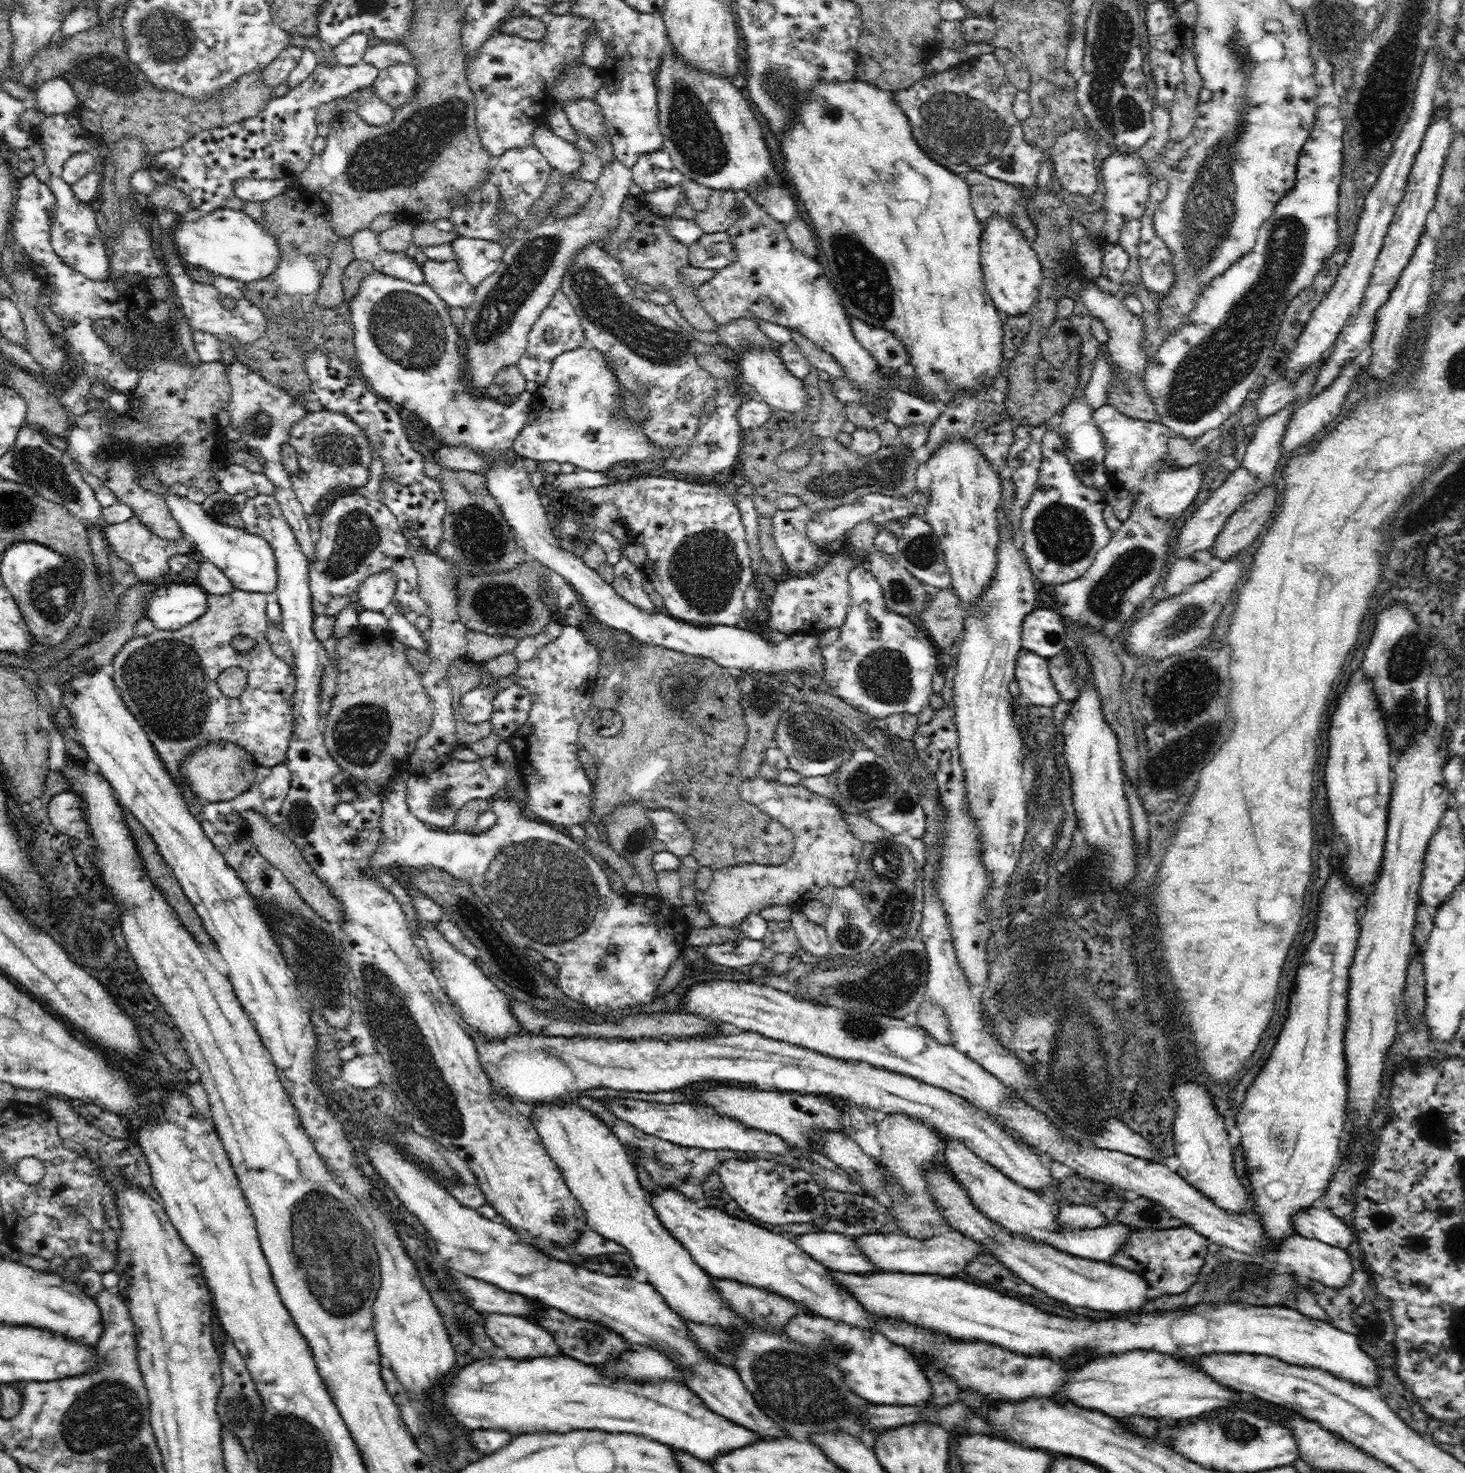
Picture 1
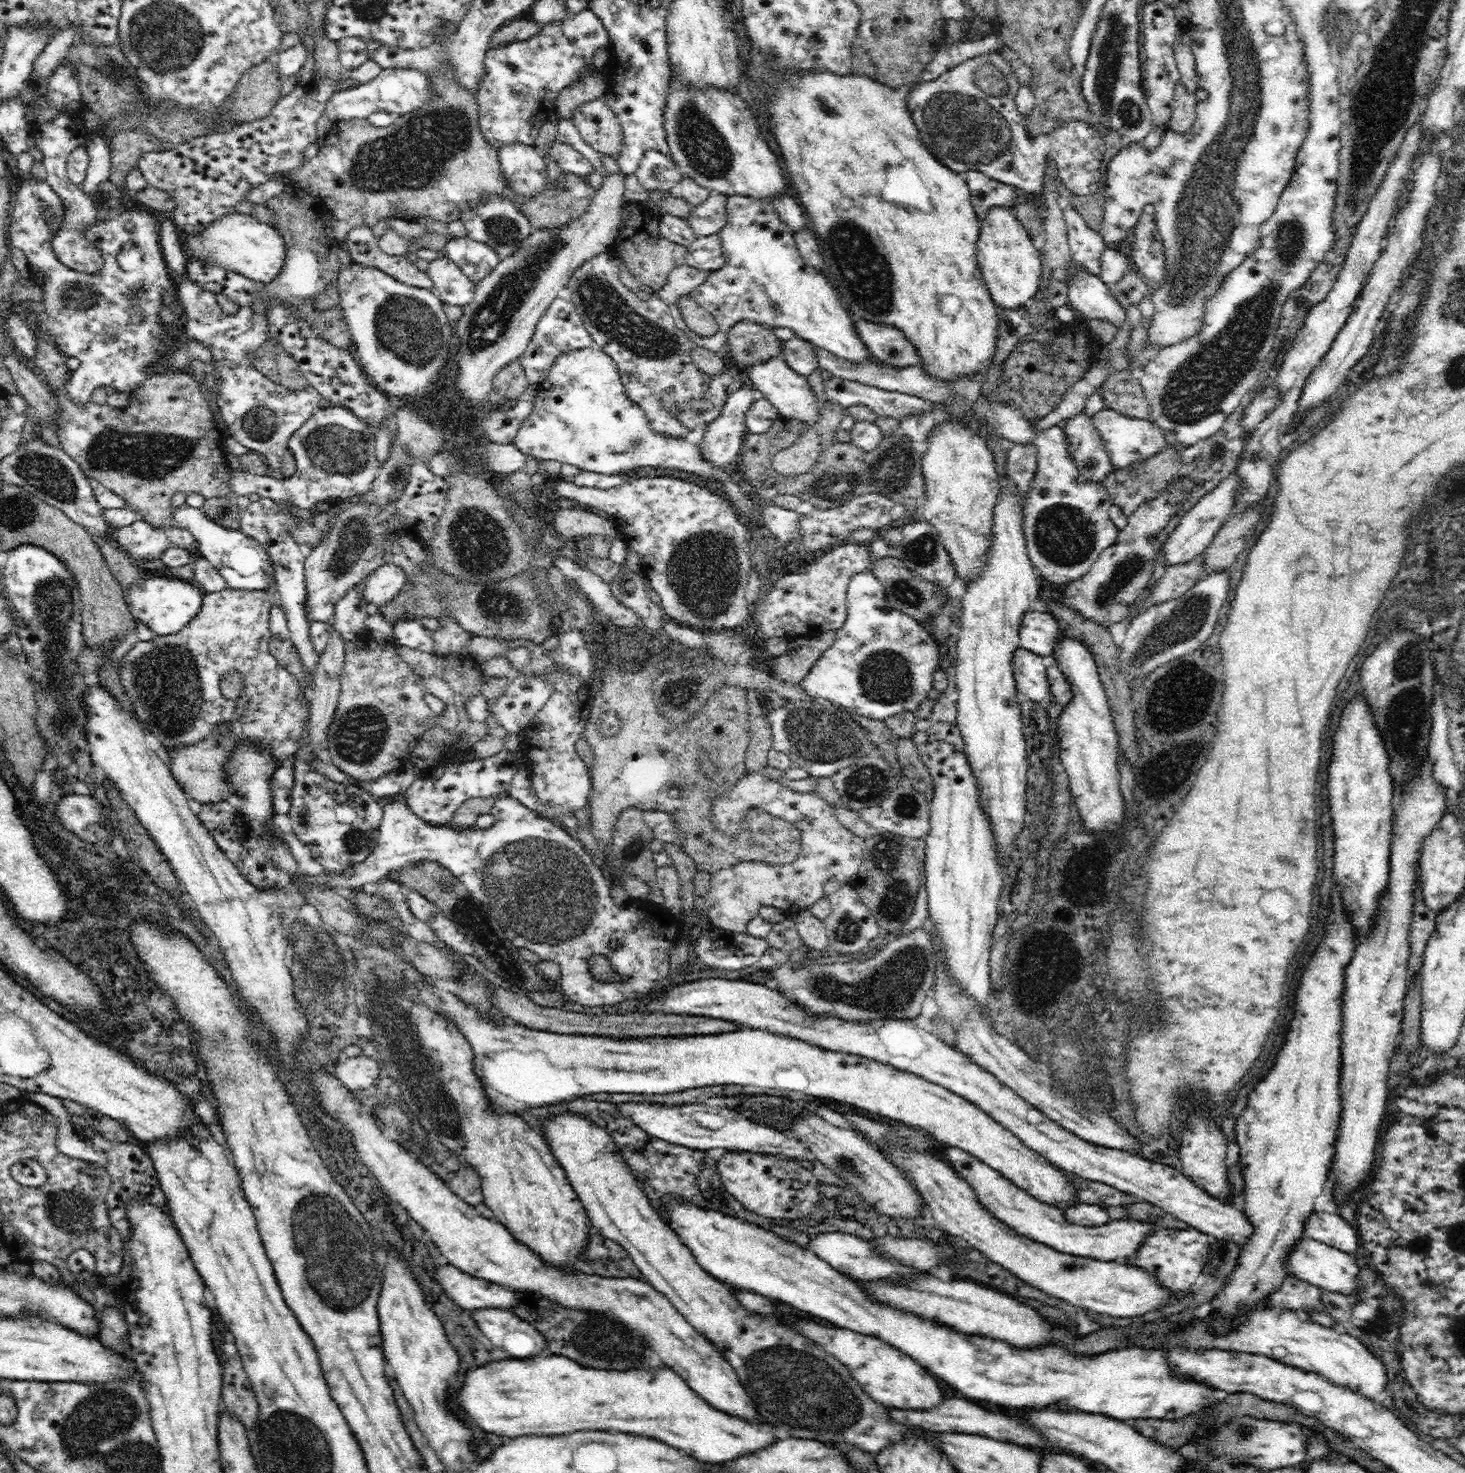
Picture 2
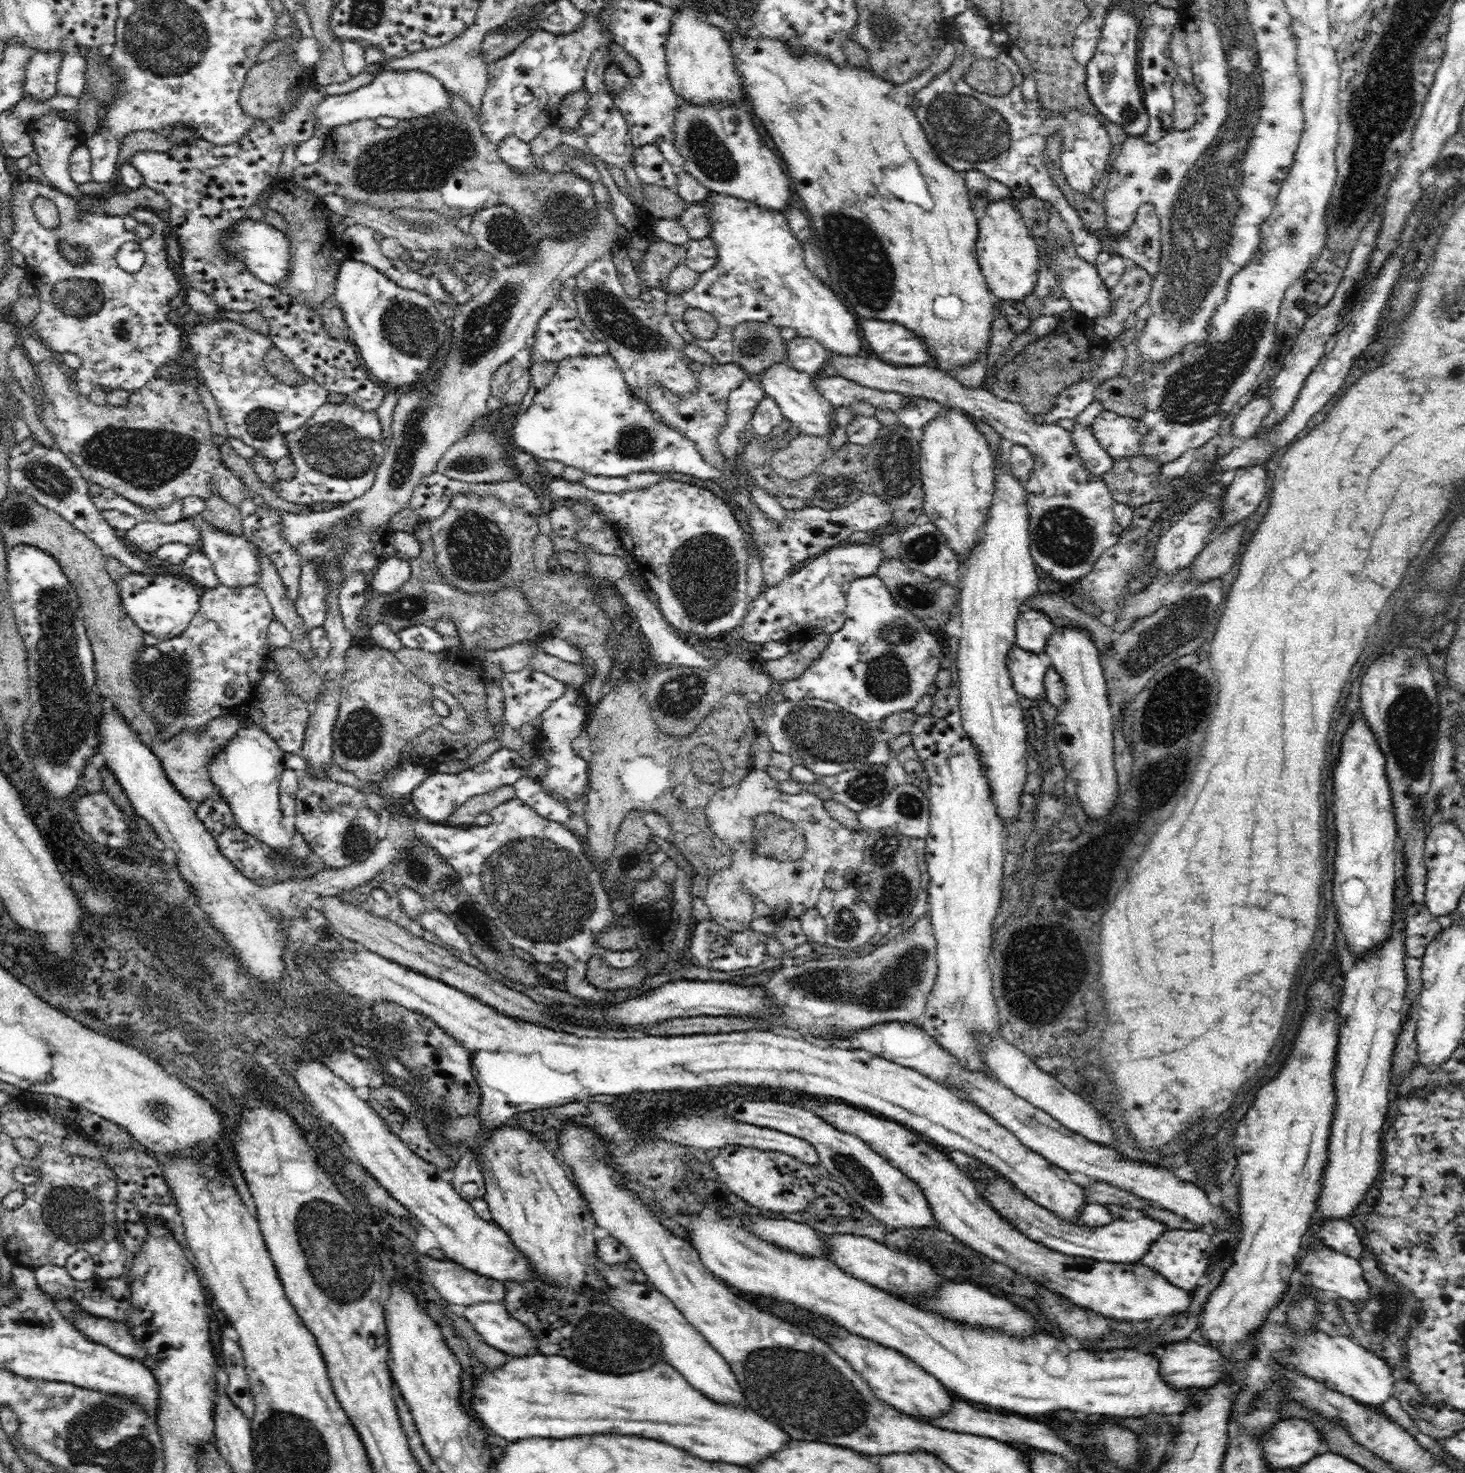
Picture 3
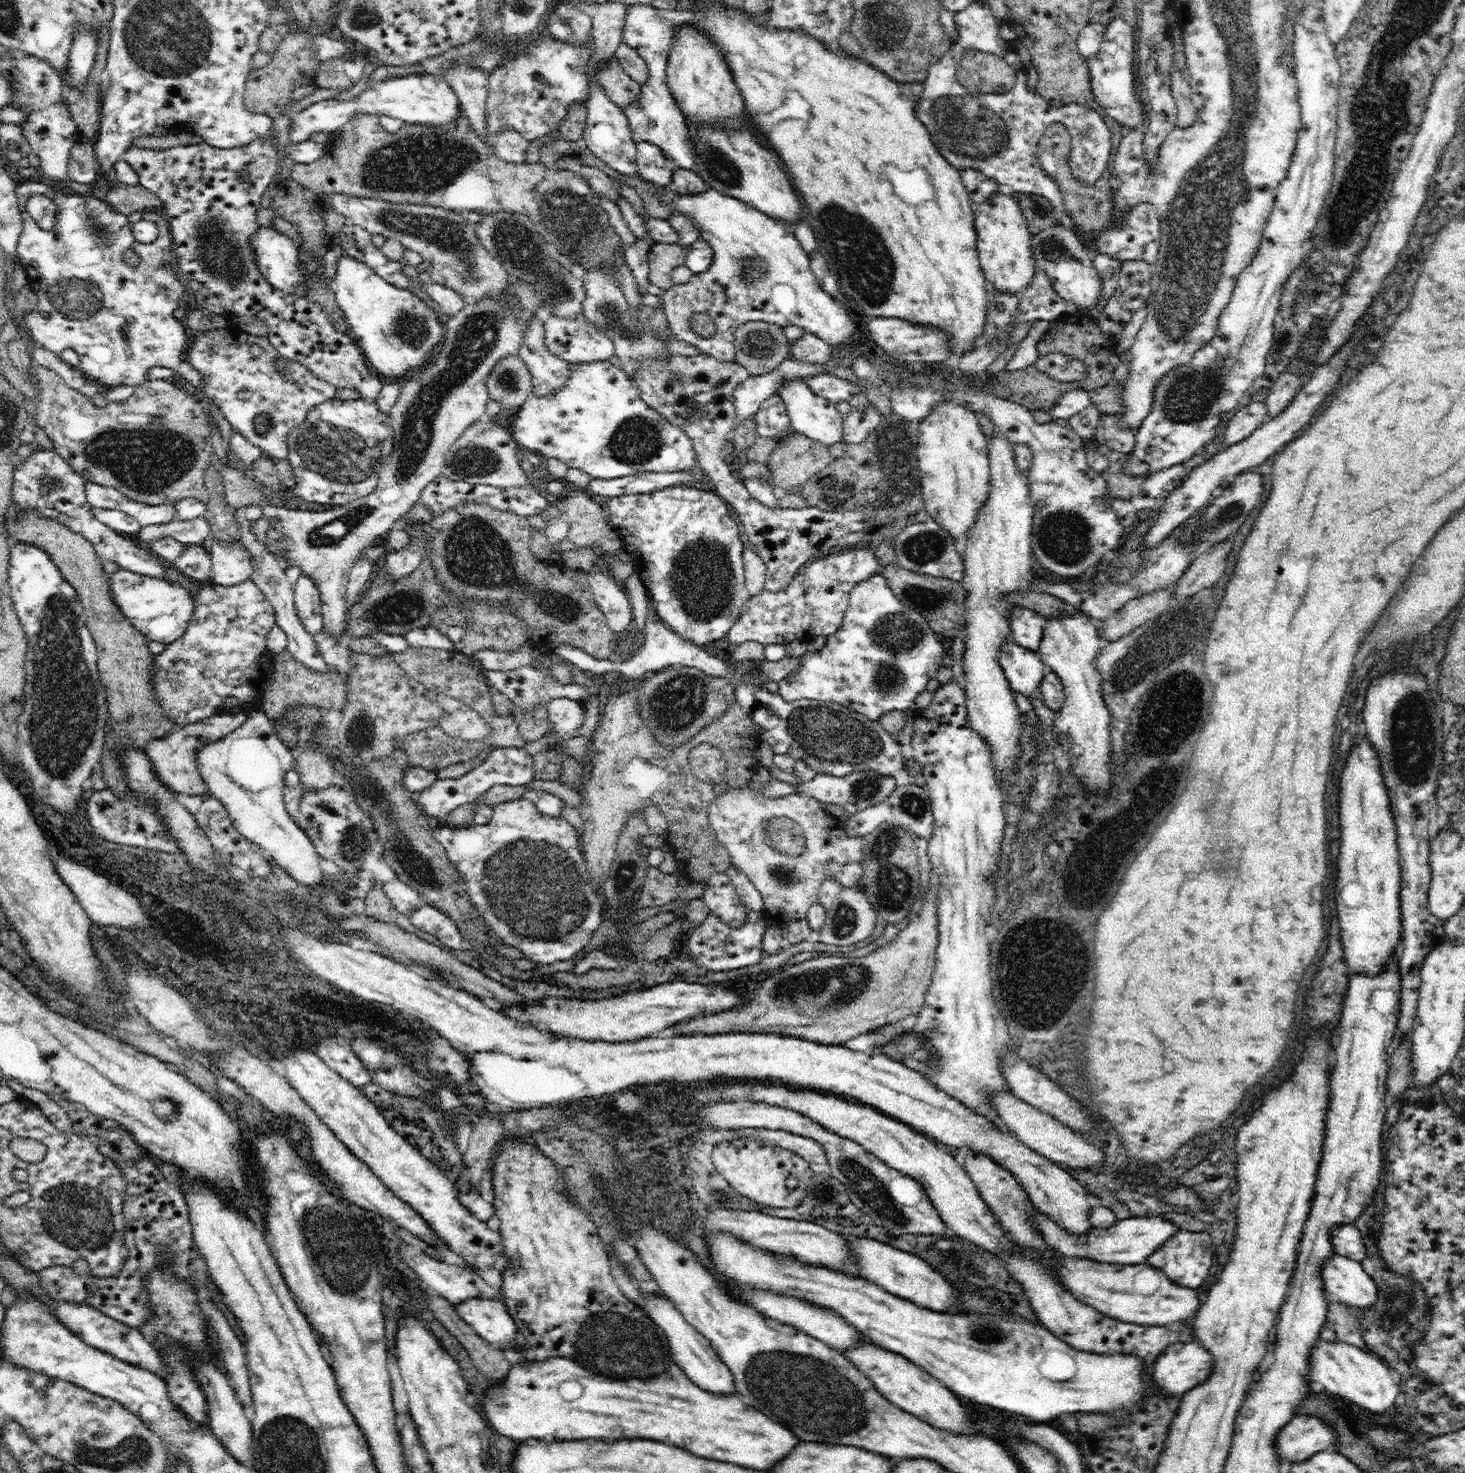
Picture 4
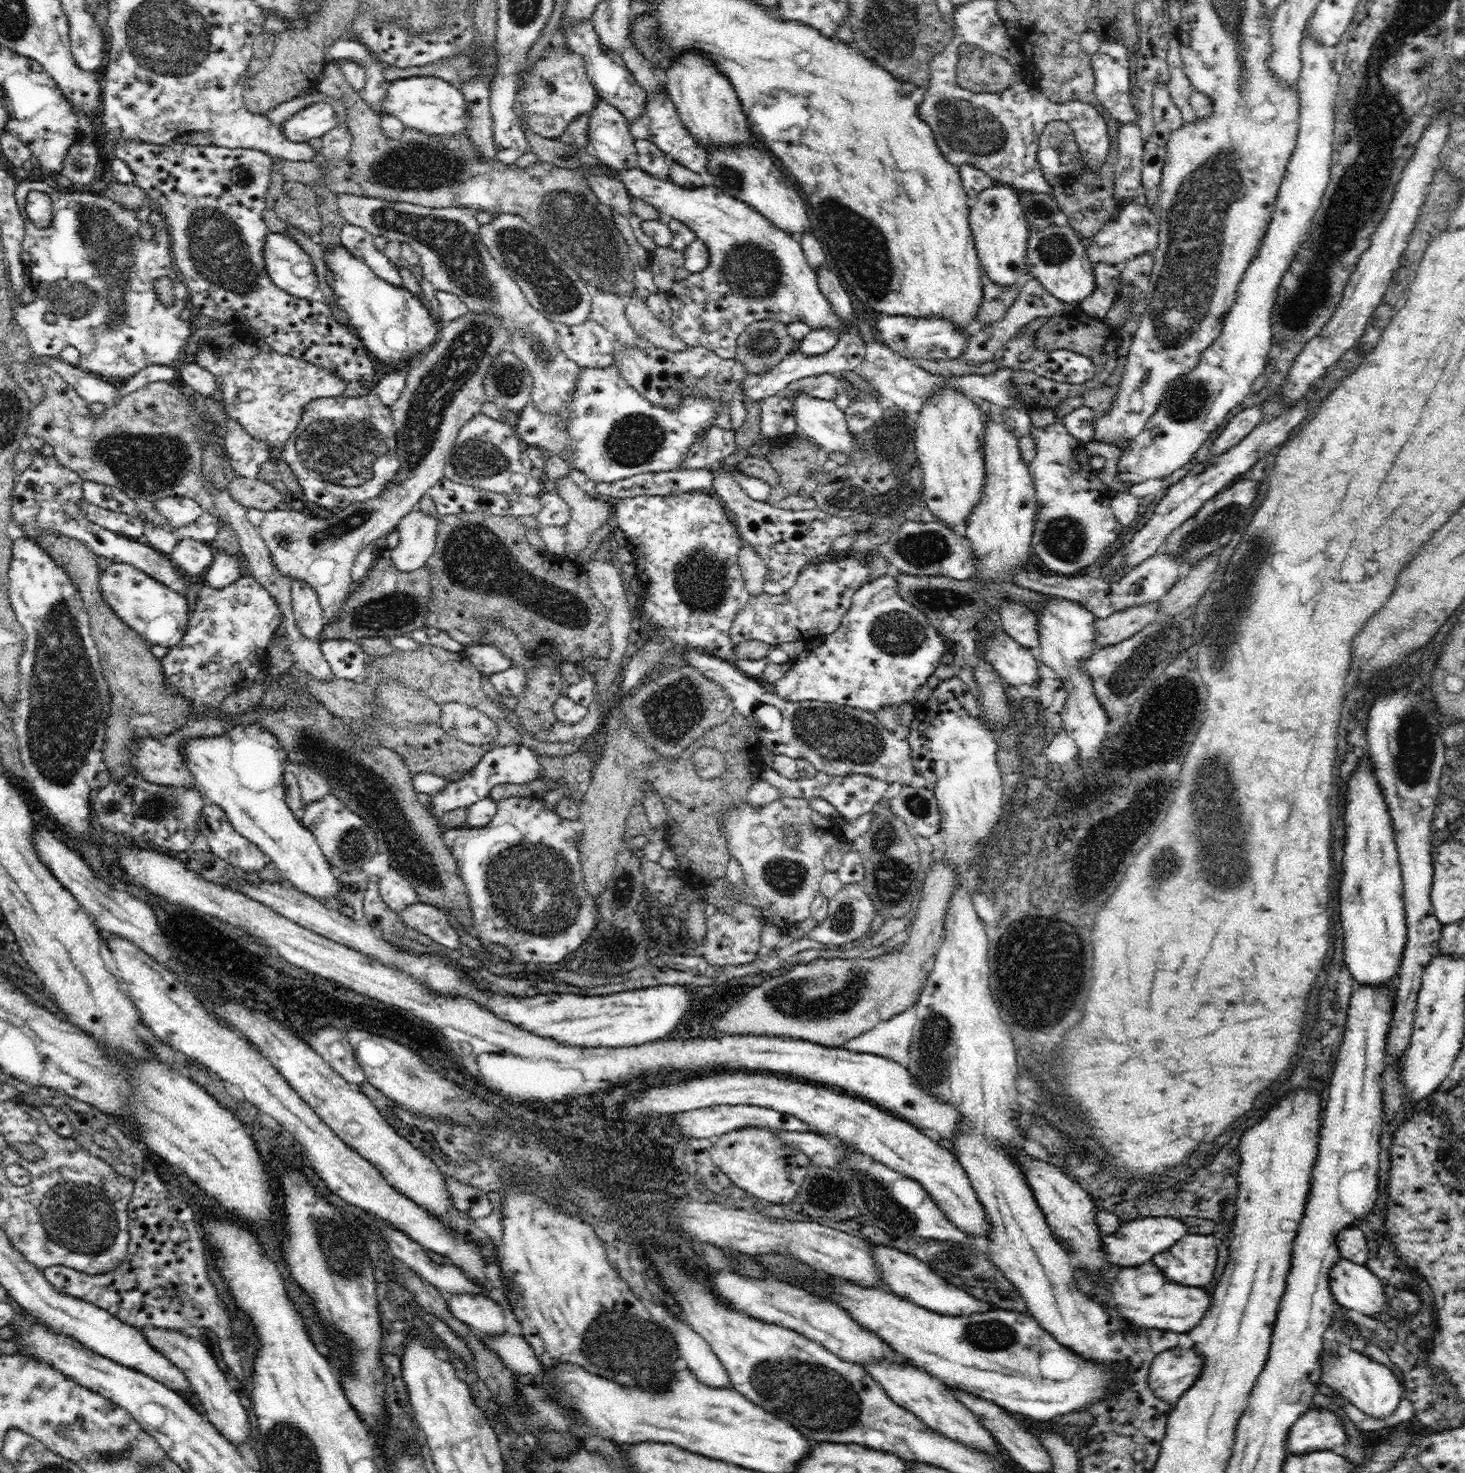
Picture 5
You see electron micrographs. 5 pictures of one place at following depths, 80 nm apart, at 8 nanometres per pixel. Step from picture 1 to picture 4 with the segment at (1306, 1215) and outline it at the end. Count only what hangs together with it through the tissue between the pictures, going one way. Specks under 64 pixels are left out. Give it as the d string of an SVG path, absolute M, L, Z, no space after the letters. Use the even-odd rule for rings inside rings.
M1340 1224L1330 1230L1330 1240L1333 1250L1342 1256L1364 1262L1366 1256L1360 1229L1355 1224Z

